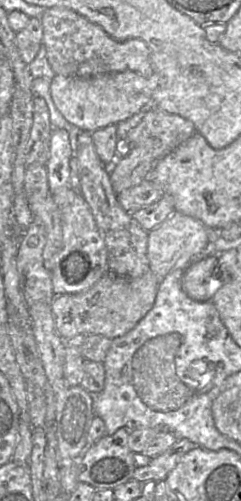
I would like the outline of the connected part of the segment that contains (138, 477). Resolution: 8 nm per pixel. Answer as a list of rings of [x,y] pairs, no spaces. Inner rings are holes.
[[[177,438],[166,452],[151,458],[147,465],[136,467],[132,479],[141,483],[151,480],[155,482],[165,480],[180,458],[194,447],[195,445],[188,439]]]

